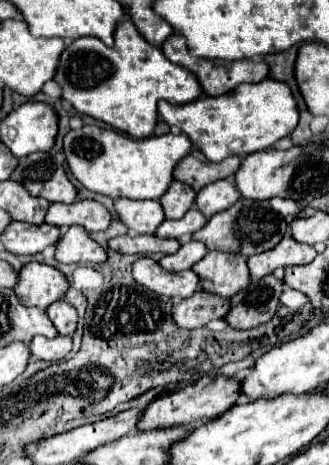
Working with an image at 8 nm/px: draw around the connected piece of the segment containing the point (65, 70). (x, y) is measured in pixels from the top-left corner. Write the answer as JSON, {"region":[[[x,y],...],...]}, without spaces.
{"region":[[[130,19],[118,23],[114,39],[116,45],[106,47],[100,39],[80,37],[70,43],[60,57],[54,81],[62,85],[62,97],[78,113],[100,119],[134,139],[144,139],[152,135],[158,123],[156,105],[160,99],[182,105],[202,97],[198,79],[194,79],[186,67],[170,63],[170,59],[162,55],[160,47],[146,43],[146,39],[134,31]]]}

